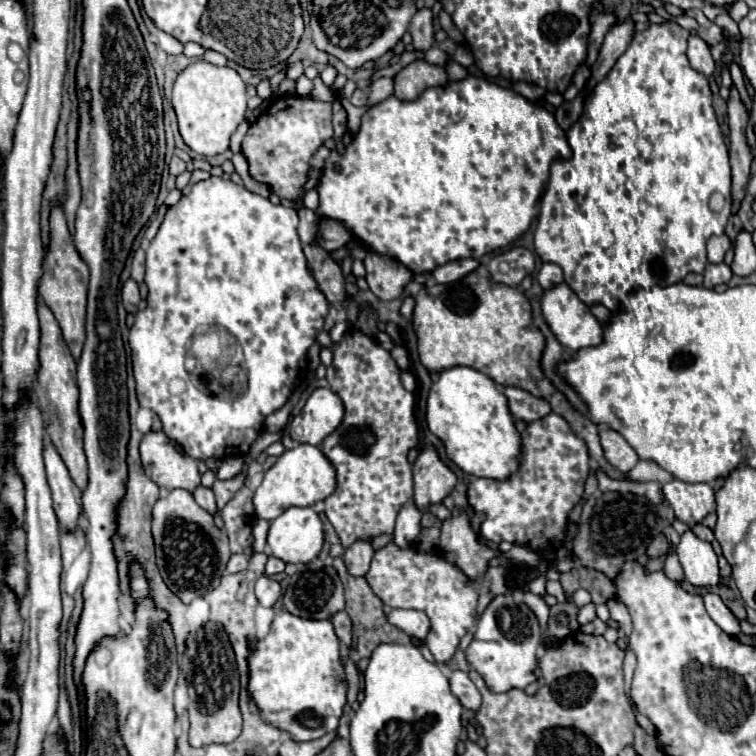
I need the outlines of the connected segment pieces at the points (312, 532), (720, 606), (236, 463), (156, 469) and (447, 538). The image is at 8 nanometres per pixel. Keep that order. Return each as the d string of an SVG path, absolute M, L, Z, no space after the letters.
M287 508L279 518L271 520L267 544L271 546L275 558L291 564L307 564L317 558L323 548L323 522L313 508Z
M705 594L703 596L703 600L705 600L705 608L707 608L707 612L709 612L709 616L713 618L713 622L723 630L723 632L727 632L727 634L731 634L731 636L737 636L739 632L741 632L741 628L739 628L739 620L733 616L733 612L723 604L723 600L717 596L717 594Z
M229 456L229 458L223 460L223 464L221 464L219 472L217 472L217 478L219 480L229 480L229 478L241 474L243 466L245 466L245 458L243 456Z
M149 432L141 440L141 462L145 474L165 490L183 488L193 492L201 484L197 460L187 456L163 432Z
M457 512L455 516L441 522L439 550L447 562L459 566L473 580L483 576L487 562L495 556L491 548L479 542L465 512Z

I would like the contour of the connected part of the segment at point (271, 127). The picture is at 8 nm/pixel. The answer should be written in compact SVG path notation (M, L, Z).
M281 96L259 116L243 138L241 154L249 164L249 176L263 182L279 198L303 202L305 182L309 178L309 160L327 138L333 136L331 104L306 96Z

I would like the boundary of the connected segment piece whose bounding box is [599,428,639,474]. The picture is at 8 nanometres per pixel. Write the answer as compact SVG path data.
M601 430L599 432L599 438L601 438L601 446L603 446L603 454L605 454L605 460L617 468L619 472L627 474L639 460L637 452L627 444L627 440L615 432L615 430Z

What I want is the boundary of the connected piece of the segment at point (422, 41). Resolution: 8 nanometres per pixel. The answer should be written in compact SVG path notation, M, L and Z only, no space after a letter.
M421 8L417 10L417 14L413 16L411 24L409 24L409 32L413 36L413 46L415 50L429 50L435 42L433 38L433 14L429 8Z

